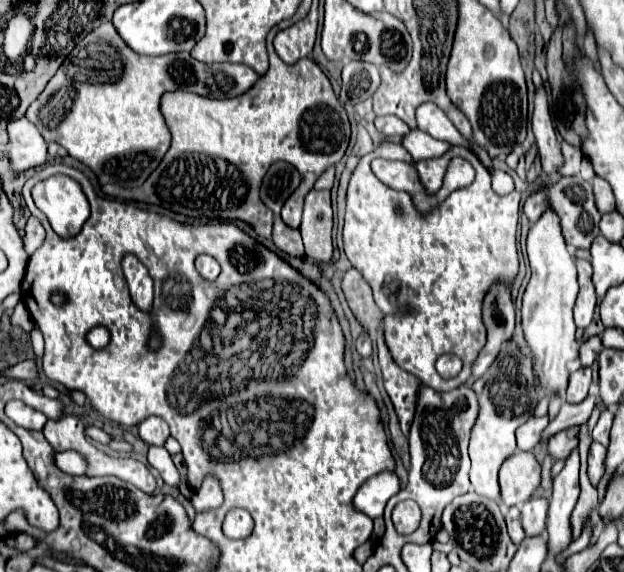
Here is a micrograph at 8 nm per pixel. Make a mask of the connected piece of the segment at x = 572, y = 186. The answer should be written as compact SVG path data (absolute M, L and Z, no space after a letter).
M580 176L560 178L556 184L544 186L542 190L530 194L528 200L524 202L524 214L528 216L530 222L536 222L546 212L546 208L550 208L552 212L558 214L560 228L562 228L562 236L564 236L568 248L584 248L584 250L590 248L590 244L594 242L594 238L600 232L598 230L600 212L594 206L594 194L592 194L590 182L582 180Z

